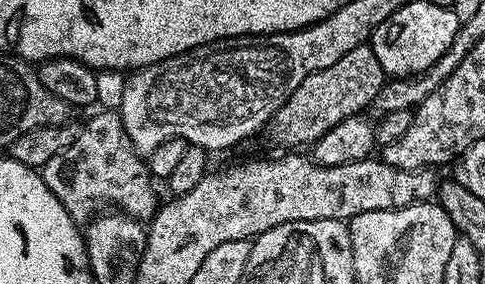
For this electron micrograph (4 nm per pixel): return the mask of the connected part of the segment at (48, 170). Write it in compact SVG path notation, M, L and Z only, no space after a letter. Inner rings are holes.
M97 111L79 129L71 147L59 151L59 155L51 155L39 172L51 195L63 203L67 215L78 223L92 221L106 206L116 207L120 212L138 219L152 218L159 208L159 200L153 194L155 181L149 166L131 143L117 111Z

